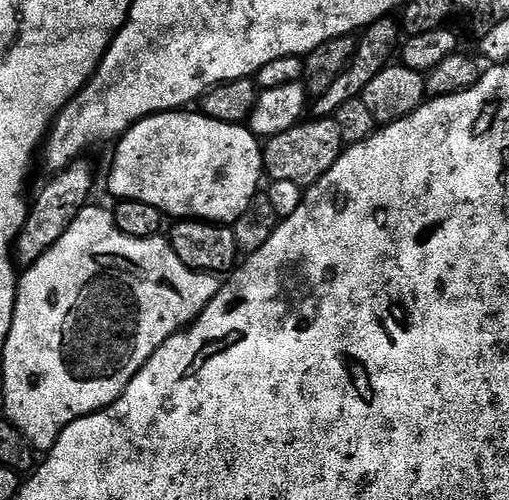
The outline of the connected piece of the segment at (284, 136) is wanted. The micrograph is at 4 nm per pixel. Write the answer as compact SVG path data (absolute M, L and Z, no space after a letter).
M333 118L303 120L288 128L288 132L280 132L280 136L265 143L262 152L265 177L270 182L291 181L300 187L309 188L320 180L320 176L324 176L324 172L328 172L328 168L332 168L332 164L336 164L343 149L340 128Z

